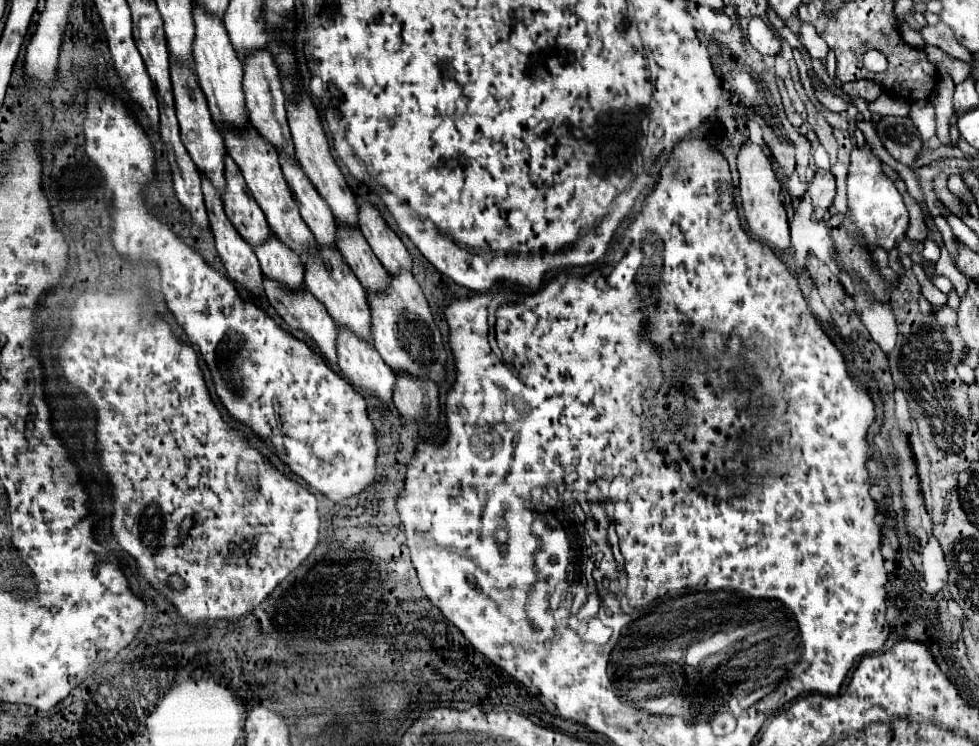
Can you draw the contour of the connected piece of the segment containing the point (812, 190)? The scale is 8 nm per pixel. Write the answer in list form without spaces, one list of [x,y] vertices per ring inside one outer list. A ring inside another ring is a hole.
[[[817,171],[809,189],[807,189],[807,195],[811,199],[811,203],[819,209],[829,209],[829,205],[833,203],[835,199],[835,193],[837,193],[837,187],[835,187],[835,177],[831,171]]]

